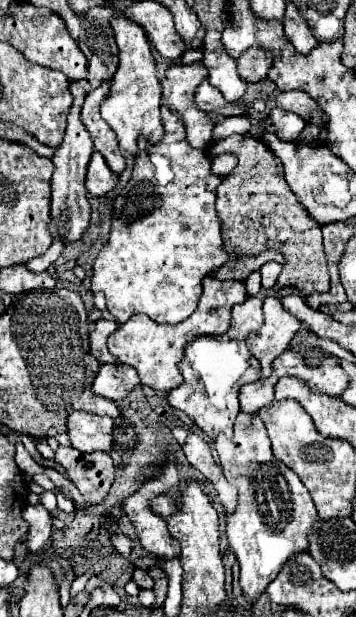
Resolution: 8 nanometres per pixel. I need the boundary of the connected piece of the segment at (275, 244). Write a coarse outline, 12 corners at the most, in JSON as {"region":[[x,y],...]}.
{"region":[[264,140],[206,148],[238,166],[216,192],[226,254],[276,250],[276,286],[328,292],[322,228]]}

